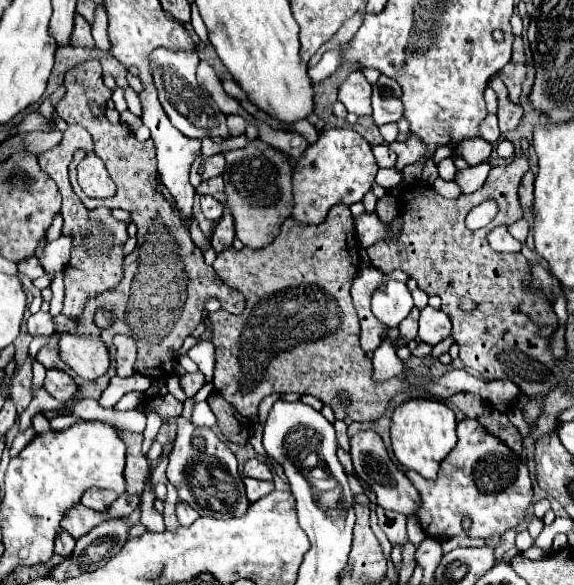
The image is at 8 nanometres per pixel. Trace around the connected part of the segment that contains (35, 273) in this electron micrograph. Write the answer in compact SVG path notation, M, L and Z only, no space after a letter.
M26 259L26 261L22 261L22 263L18 263L18 269L20 269L20 273L22 275L26 275L28 279L36 279L36 277L42 277L44 273L42 273L42 267L38 265L38 259Z

